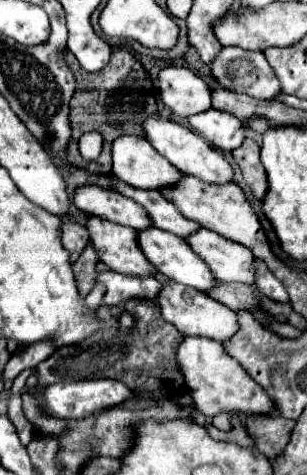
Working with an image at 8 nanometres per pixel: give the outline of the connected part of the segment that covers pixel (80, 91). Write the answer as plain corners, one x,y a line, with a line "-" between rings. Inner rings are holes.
114,49
110,63
98,73
86,73
70,51
64,51
64,61
76,77
76,91
70,101
70,125
72,125
72,141
68,143
68,161
76,167
82,167
90,173
108,173
112,169
110,159
110,145
120,135
144,135
140,123
150,115
156,113
156,99
154,87
148,79
144,67
134,59
134,55
126,49
-
86,131
98,131
104,137
102,153
96,161
84,161
78,153
78,139

